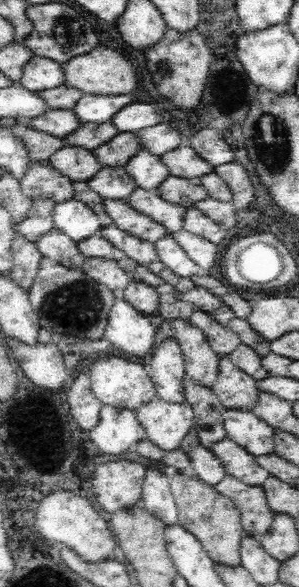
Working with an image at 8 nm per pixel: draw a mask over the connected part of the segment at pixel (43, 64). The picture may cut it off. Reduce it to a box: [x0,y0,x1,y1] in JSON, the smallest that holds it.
[19,55,64,92]

